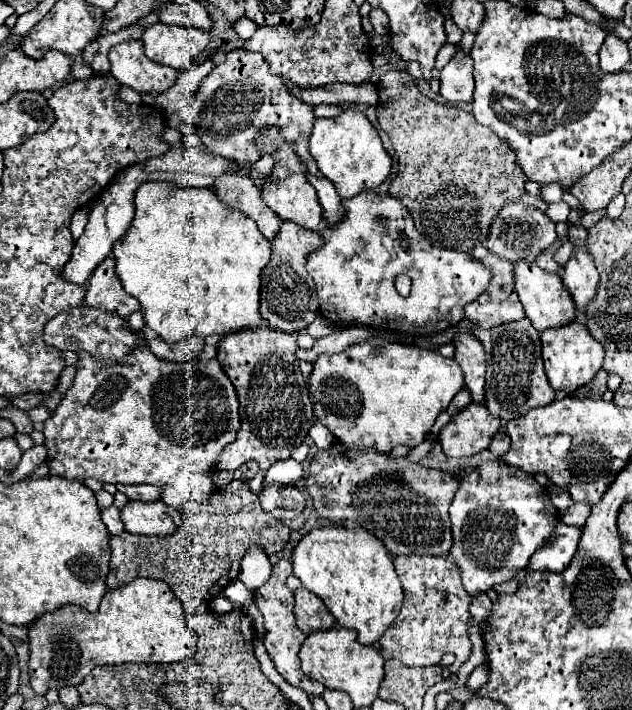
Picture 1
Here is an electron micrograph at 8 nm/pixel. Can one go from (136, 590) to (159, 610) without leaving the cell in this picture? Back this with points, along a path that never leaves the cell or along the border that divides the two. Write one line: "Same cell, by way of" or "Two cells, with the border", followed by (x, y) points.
Same cell, by way of (141, 594)

